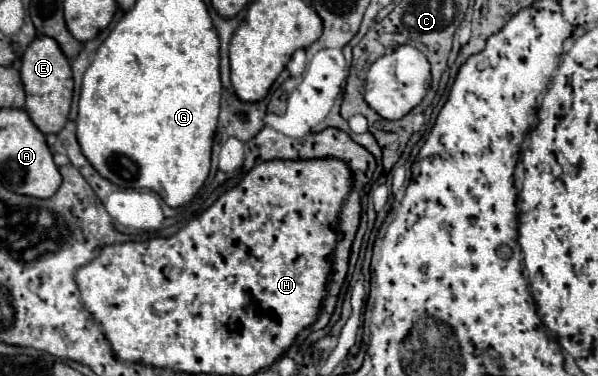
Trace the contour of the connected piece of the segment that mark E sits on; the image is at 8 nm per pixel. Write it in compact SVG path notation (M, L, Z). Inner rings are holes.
M38 36L26 48L26 52L22 56L20 76L22 76L24 90L26 90L24 110L28 112L30 120L34 122L34 126L42 134L58 134L64 128L66 120L68 120L68 112L70 112L70 104L72 104L74 82L72 82L70 62L62 54L62 50L60 50L60 46L56 44L54 38Z

